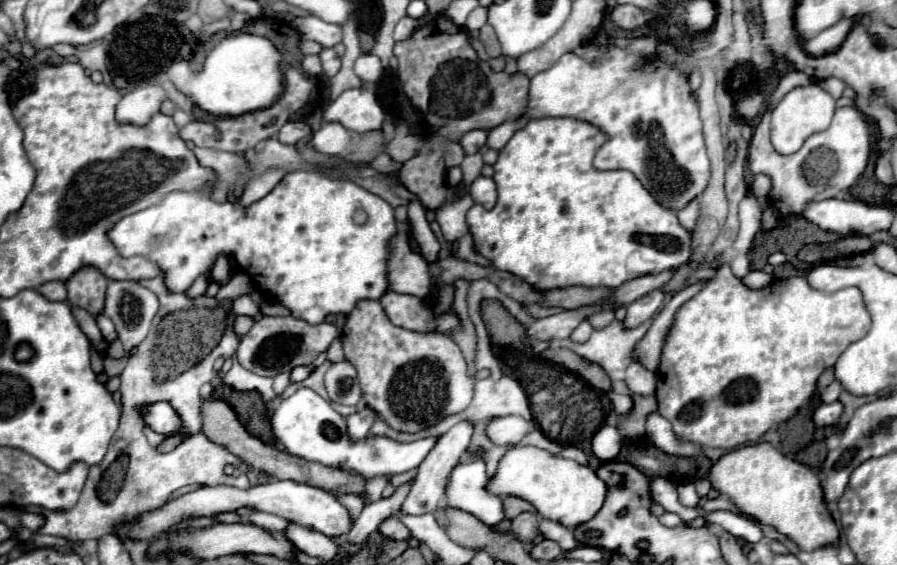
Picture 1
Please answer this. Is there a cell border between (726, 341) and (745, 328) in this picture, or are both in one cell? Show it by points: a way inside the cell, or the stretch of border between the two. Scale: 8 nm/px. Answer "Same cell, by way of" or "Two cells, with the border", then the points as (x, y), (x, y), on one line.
Same cell, by way of (735, 331)

